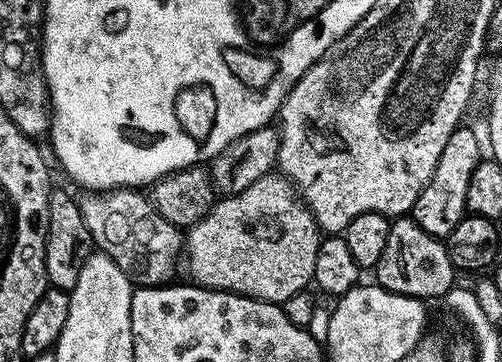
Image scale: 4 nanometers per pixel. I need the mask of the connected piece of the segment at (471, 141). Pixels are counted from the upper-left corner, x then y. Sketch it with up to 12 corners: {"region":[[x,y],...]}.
{"region":[[466,126],[447,138],[413,206],[427,234],[447,238],[466,215],[483,159]]}

